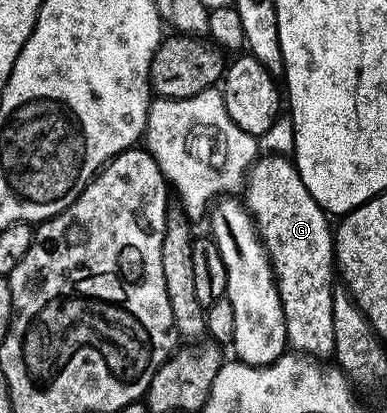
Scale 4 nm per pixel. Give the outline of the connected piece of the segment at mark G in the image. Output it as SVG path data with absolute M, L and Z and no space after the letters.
M259 156L244 182L244 204L258 226L258 236L270 257L274 268L274 282L278 284L280 303L286 320L286 340L291 350L307 354L315 359L326 359L333 354L332 299L336 288L336 262L334 260L334 233L332 221L326 210L319 207L316 199L304 187L298 168L293 160L286 157Z

